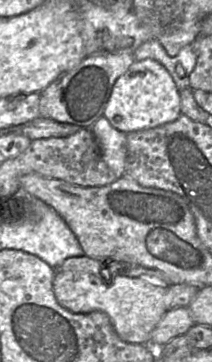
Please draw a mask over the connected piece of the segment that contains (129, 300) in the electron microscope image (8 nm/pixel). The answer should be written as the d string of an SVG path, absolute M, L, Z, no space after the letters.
M56 270L53 278L54 295L62 307L73 313L101 311L109 316L115 332L122 341L149 346L152 346L152 331L168 311L167 288L153 285L140 278L117 275L110 281L105 281L91 273L71 270Z

